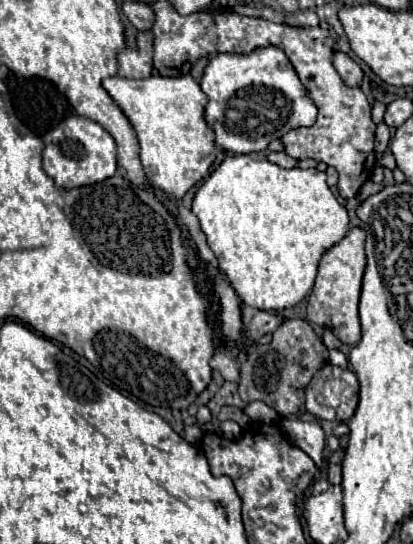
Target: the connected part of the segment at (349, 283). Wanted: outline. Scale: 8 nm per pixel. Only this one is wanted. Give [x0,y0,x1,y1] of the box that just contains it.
[307,227,367,345]

